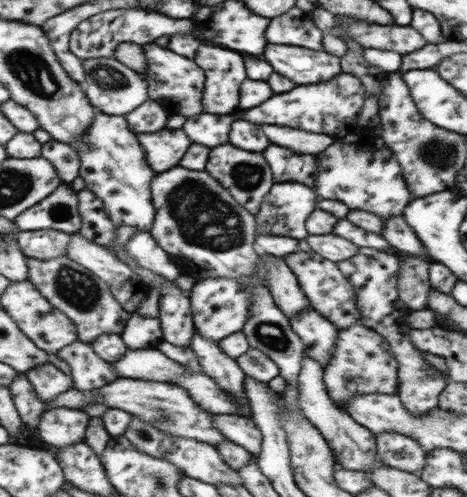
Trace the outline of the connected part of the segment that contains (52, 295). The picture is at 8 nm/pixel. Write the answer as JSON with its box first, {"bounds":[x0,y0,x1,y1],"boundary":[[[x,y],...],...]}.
{"bounds":[26,255,131,343],"boundary":[[[66,255],[48,260],[26,257],[28,281],[38,289],[44,298],[75,324],[78,341],[93,343],[106,333],[122,334],[131,313],[120,304],[110,290],[110,286],[81,264]]]}

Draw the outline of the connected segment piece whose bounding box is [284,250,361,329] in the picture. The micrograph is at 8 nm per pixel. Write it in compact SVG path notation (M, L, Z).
M297 250L284 256L287 266L296 276L300 289L309 300L310 306L325 316L338 329L346 328L358 323L361 318L360 311L357 309L356 299L350 282L342 275L338 269L337 262L328 260L318 253L308 253Z

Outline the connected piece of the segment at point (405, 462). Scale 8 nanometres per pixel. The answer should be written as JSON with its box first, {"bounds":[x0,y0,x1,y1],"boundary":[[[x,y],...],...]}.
{"bounds":[375,431,425,474],"boundary":[[[396,431],[375,434],[377,456],[389,467],[418,474],[425,465],[425,451],[412,437]]]}

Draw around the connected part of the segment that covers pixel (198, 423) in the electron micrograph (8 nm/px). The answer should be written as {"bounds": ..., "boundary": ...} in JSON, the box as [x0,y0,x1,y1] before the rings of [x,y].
{"bounds":[95,377,226,446],"boundary":[[[120,377],[95,390],[95,400],[109,406],[109,408],[124,410],[131,416],[140,418],[142,422],[148,422],[164,432],[182,438],[193,438],[200,442],[207,442],[212,446],[226,440],[223,433],[213,427],[212,416],[214,415],[202,410],[190,398],[190,395],[177,384]]]}

